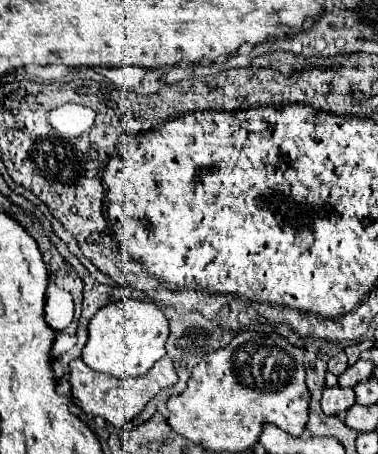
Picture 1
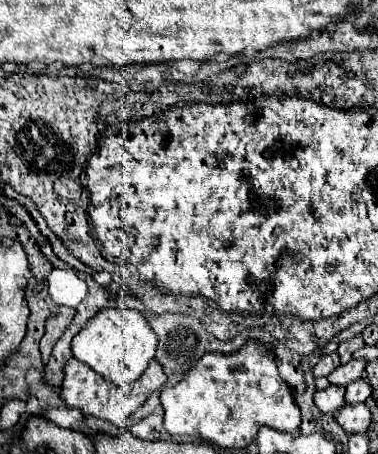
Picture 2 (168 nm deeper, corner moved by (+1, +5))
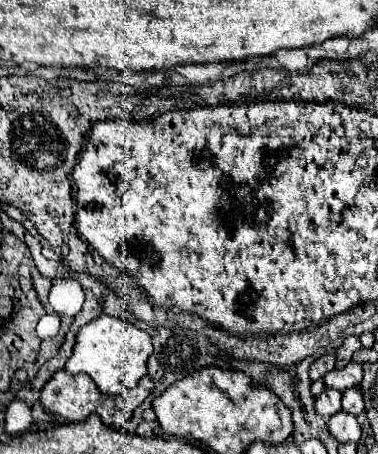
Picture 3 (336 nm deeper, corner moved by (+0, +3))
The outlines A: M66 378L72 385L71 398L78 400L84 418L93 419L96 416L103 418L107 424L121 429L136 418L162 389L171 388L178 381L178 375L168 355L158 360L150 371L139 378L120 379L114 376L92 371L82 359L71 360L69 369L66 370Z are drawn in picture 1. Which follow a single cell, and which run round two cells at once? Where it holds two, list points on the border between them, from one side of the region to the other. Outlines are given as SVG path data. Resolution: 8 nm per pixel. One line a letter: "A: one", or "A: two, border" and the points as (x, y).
A: one

